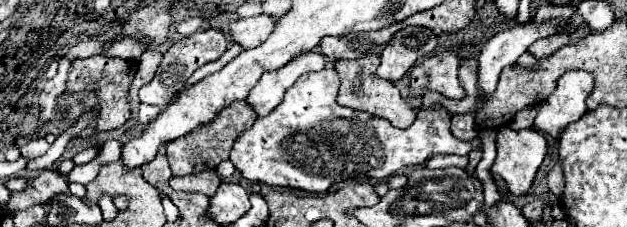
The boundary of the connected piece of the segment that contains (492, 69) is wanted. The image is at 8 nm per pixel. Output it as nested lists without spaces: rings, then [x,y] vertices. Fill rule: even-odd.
[[[547,19],[543,23],[537,23],[537,21],[529,21],[529,23],[517,23],[515,27],[511,29],[505,29],[501,33],[497,33],[493,39],[489,39],[485,43],[485,47],[481,49],[479,53],[479,85],[483,89],[485,95],[493,93],[495,85],[497,85],[497,79],[503,71],[503,67],[507,65],[513,65],[521,53],[525,53],[529,49],[529,45],[533,45],[537,39],[545,39],[545,37],[551,37],[551,35],[557,35],[557,33],[569,33],[569,19]]]

